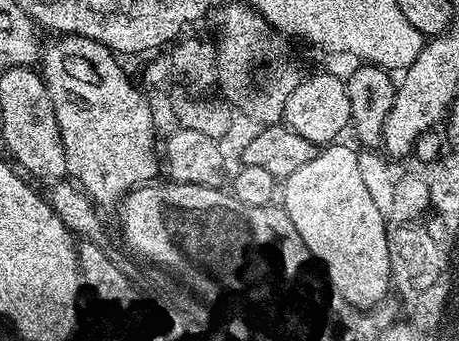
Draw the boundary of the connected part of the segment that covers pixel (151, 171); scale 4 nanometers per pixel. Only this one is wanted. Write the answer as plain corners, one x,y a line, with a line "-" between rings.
59,35
54,39
48,49
46,46
42,50
41,76
57,115
57,127
61,127
67,177
84,189
96,206
118,206
132,189
154,182
160,176
161,157
155,154
155,113
146,95
127,78
126,71
119,66
120,58
109,47
88,37

